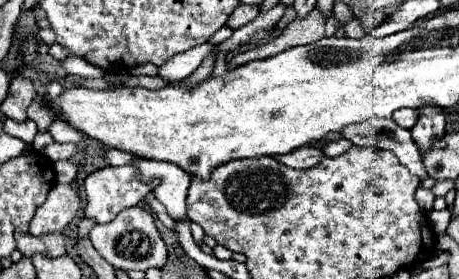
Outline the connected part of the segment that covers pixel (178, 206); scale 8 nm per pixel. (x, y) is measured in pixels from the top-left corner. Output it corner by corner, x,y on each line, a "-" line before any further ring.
141,159
135,163
139,173
143,175
145,181
151,181
155,177
161,179
161,185
153,191
155,197
165,205
167,213
179,221
185,217
185,199
187,199
187,189
191,175
177,167
175,163
167,161
153,161
153,159

